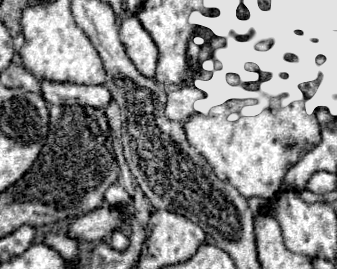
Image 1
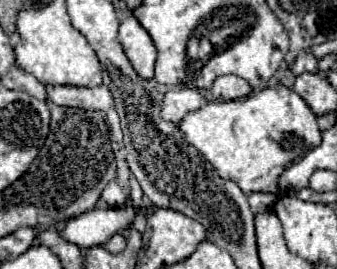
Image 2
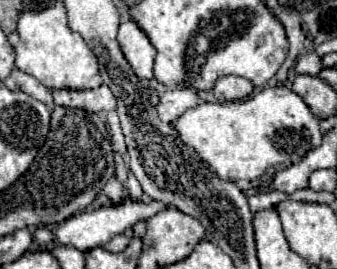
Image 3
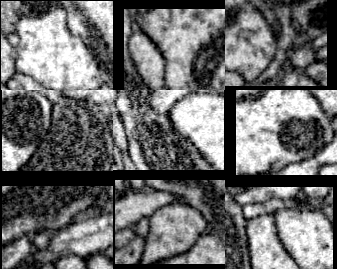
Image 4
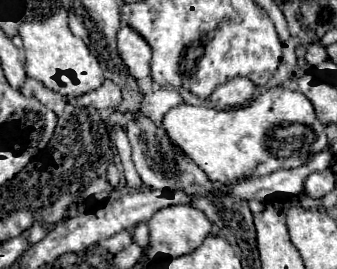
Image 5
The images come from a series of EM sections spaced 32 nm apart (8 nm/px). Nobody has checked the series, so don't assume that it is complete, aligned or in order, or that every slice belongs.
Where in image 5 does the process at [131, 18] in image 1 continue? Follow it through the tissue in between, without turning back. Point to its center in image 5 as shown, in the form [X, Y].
[135, 52]

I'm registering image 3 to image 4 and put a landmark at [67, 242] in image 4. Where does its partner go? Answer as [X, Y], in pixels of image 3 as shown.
[66, 236]

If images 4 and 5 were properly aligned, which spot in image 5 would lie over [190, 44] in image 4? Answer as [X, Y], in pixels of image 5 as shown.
[181, 34]

